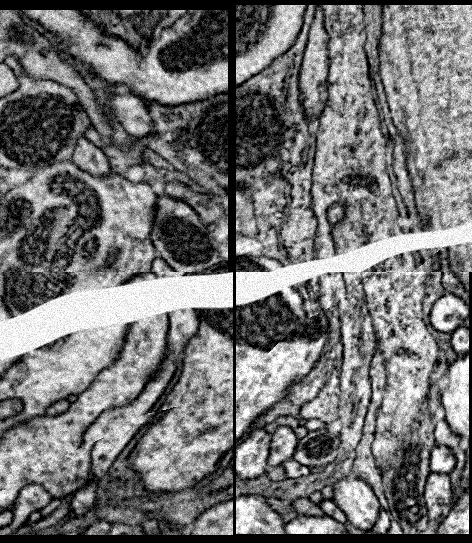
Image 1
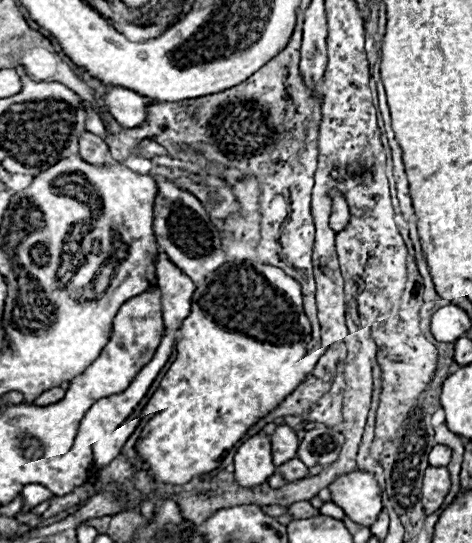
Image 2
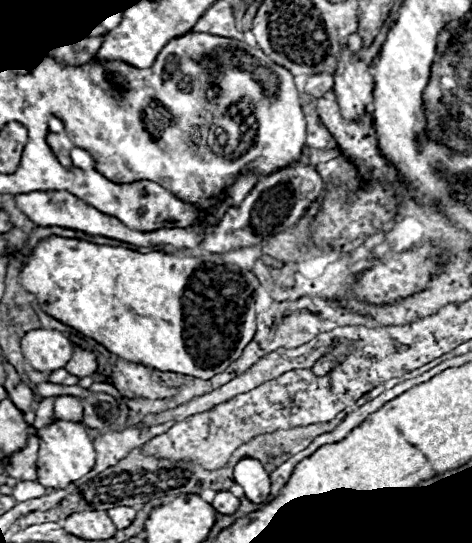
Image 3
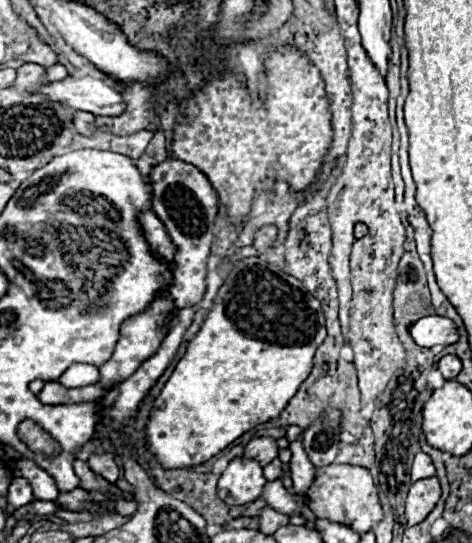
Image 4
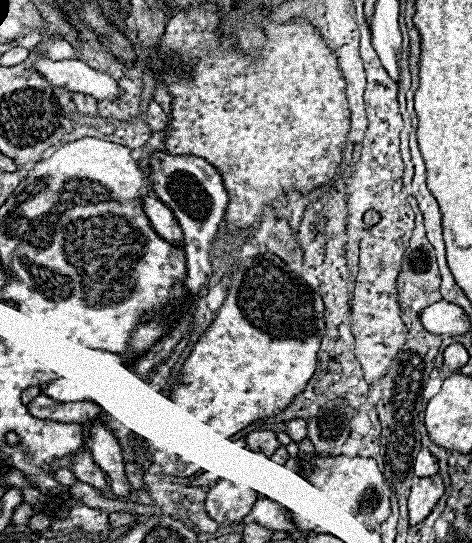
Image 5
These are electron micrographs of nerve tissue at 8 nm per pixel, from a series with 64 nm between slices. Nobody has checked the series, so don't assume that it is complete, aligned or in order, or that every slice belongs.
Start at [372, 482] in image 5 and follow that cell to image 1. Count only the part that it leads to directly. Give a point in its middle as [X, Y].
[356, 498]

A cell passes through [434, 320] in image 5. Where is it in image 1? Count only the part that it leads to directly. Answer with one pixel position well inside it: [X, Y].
[450, 312]

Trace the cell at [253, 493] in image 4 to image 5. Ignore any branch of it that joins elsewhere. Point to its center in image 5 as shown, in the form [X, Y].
[232, 498]

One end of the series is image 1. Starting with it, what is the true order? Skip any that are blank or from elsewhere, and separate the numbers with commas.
1, 2, 3, 4, 5

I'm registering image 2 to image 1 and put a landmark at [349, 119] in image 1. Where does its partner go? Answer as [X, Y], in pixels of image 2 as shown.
[349, 121]

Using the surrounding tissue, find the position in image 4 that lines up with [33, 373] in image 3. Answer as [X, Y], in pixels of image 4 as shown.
[259, 497]

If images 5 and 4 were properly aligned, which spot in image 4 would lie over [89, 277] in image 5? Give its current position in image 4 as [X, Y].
[81, 288]

